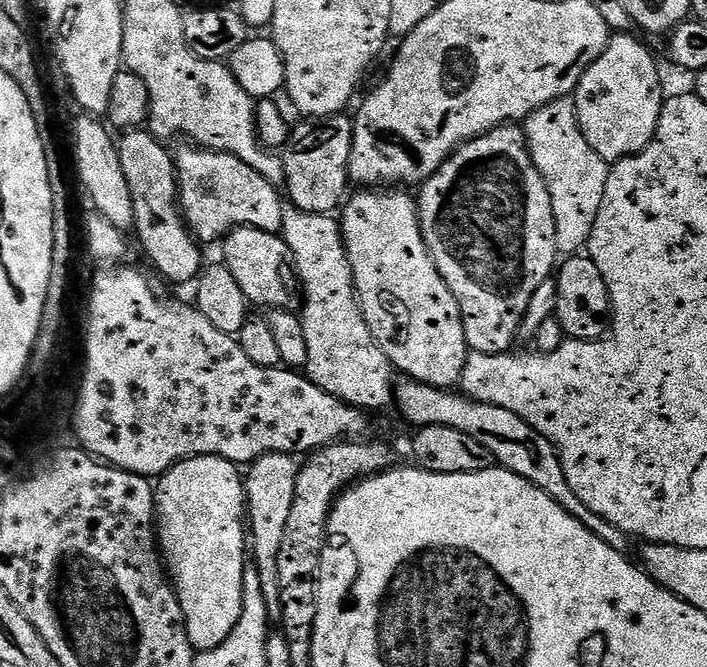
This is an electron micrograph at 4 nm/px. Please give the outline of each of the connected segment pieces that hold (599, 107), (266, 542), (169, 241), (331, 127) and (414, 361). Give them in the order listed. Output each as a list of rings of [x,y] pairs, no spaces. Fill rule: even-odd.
[[[628,34],[611,37],[602,54],[582,74],[574,99],[582,134],[599,156],[615,162],[638,154],[656,136],[660,117],[660,72],[652,52]]]
[[[271,452],[252,461],[244,480],[250,556],[258,566],[258,578],[262,578],[262,594],[266,598],[269,621],[272,622],[279,621],[282,614],[280,587],[278,586],[278,554],[282,550],[282,538],[286,534],[286,522],[290,518],[290,510],[294,507],[294,490],[299,473],[300,464],[295,455],[286,452]]]
[[[128,130],[119,137],[120,161],[122,174],[126,174],[126,182],[130,182],[130,198],[134,198],[134,233],[140,239],[148,260],[168,280],[176,284],[195,281],[205,267],[206,259],[200,253],[198,243],[188,225],[184,222],[184,214],[180,210],[178,189],[176,187],[176,162],[173,153],[167,152],[165,145],[157,140],[148,130]]]
[[[341,114],[300,122],[304,124],[297,128],[295,125],[288,143],[282,149],[283,187],[288,188],[287,199],[291,207],[323,216],[335,213],[345,203],[346,193],[349,191],[347,188],[350,188],[348,163],[352,145],[352,121],[351,115]]]
[[[360,190],[357,196],[349,195],[346,203],[343,205],[342,213],[339,217],[340,232],[344,235],[344,245],[346,246],[346,254],[350,262],[350,270],[354,278],[354,286],[356,288],[356,297],[360,303],[360,309],[364,315],[366,326],[370,326],[370,334],[374,334],[374,338],[378,342],[378,346],[386,354],[386,358],[392,364],[393,369],[397,373],[403,374],[407,379],[417,380],[423,384],[429,384],[435,388],[455,389],[459,385],[460,380],[464,376],[464,367],[468,361],[469,347],[466,342],[466,334],[462,326],[462,314],[458,302],[454,298],[454,294],[450,290],[450,286],[446,286],[446,282],[442,278],[442,274],[438,274],[438,266],[434,266],[434,258],[430,254],[430,250],[426,246],[426,242],[420,233],[420,215],[416,209],[415,199],[410,195],[407,196],[404,190]]]

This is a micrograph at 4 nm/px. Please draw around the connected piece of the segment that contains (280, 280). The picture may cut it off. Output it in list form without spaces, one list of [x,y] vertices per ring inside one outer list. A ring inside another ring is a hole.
[[[237,226],[224,237],[222,247],[222,262],[230,274],[234,274],[238,286],[242,286],[242,294],[246,294],[249,305],[264,308],[260,310],[284,308],[288,312],[296,312],[301,307],[302,285],[296,275],[294,254],[290,254],[290,246],[286,246],[283,235]]]

